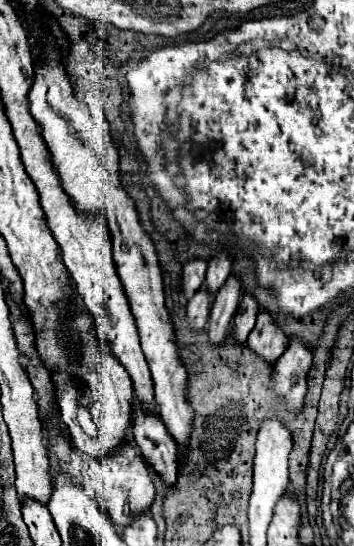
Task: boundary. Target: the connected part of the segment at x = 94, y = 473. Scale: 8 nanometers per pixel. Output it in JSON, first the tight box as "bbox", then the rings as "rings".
{"bbox":[88,442,154,528],"rings":[[[126,442],[112,458],[108,458],[104,462],[90,460],[88,472],[92,478],[92,486],[96,492],[98,506],[110,516],[112,524],[116,524],[118,528],[130,526],[130,522],[134,522],[136,516],[150,510],[150,506],[154,502],[154,484],[152,484],[148,466],[142,460],[138,448],[134,448]]]}

